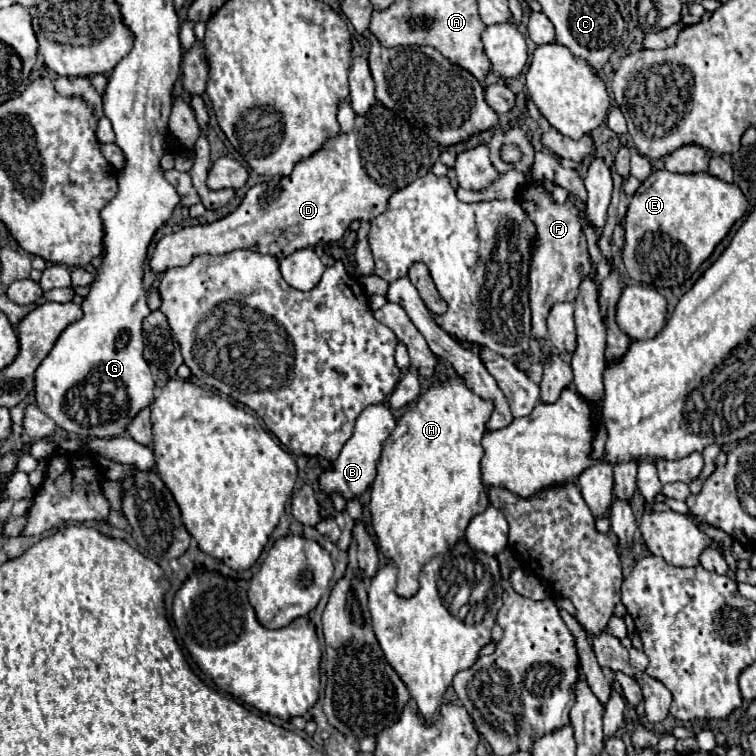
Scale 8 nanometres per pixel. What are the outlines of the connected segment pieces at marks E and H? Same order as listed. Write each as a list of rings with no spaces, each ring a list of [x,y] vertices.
[[[655,170],[641,182],[625,216],[623,262],[635,282],[655,288],[683,284],[711,256],[729,228],[745,214],[747,200],[739,186],[723,182],[707,172],[673,174]]]
[[[461,376],[447,378],[431,386],[385,440],[369,510],[379,548],[399,570],[395,592],[403,598],[419,590],[417,576],[427,560],[463,540],[469,520],[489,504],[481,482],[481,436],[491,412],[493,404],[475,396]]]

